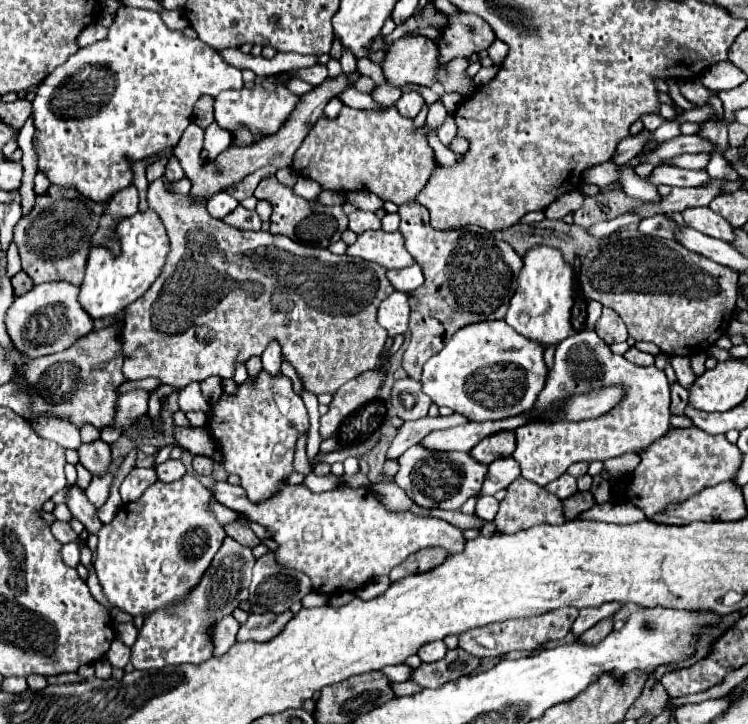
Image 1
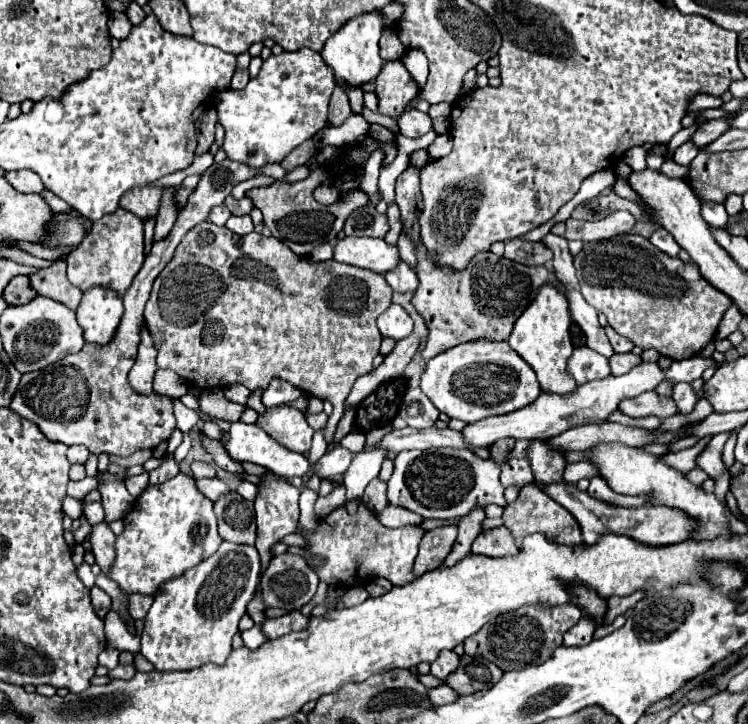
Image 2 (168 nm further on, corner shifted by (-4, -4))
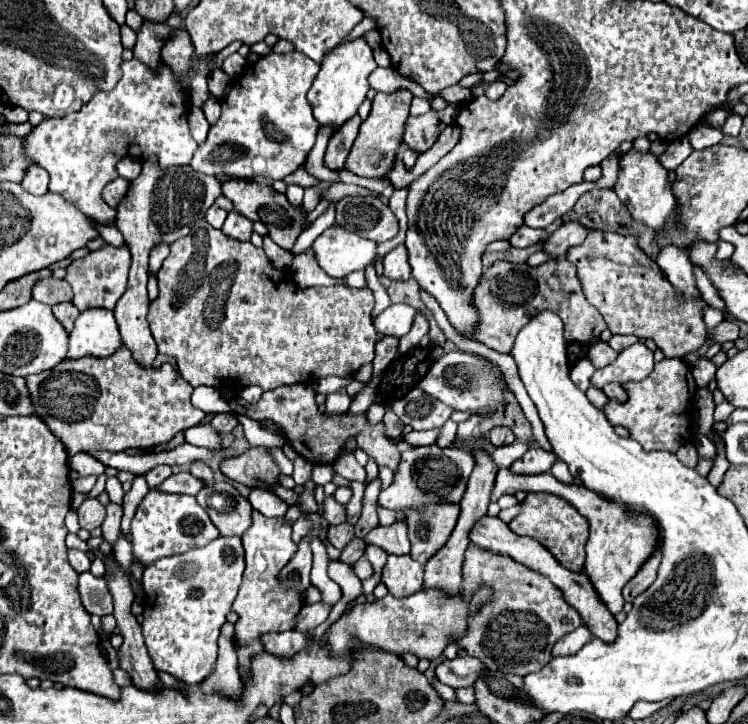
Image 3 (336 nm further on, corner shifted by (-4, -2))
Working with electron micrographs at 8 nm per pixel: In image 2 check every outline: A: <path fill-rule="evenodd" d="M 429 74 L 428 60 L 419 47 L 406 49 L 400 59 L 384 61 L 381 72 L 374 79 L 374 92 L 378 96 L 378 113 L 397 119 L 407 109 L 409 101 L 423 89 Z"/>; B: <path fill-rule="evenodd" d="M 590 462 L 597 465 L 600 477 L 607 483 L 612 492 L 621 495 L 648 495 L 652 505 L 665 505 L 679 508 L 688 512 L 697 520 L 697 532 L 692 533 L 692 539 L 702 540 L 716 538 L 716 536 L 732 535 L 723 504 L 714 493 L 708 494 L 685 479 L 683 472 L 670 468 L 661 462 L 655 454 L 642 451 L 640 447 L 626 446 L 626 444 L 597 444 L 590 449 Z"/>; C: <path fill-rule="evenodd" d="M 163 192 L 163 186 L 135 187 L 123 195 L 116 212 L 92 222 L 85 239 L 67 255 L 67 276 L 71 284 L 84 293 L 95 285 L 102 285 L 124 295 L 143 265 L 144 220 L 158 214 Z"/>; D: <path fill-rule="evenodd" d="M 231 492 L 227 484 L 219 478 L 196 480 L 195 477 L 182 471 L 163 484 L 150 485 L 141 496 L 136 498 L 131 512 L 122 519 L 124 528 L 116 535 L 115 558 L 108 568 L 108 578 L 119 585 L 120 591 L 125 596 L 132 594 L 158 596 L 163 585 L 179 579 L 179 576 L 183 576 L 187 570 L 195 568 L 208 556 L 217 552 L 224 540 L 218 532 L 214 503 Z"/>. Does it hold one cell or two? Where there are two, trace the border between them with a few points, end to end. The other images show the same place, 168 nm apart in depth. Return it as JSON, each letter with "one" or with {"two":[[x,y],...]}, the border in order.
{"A":{"two":[[400,58],[410,73],[420,88]]},"B":"one","C":{"two":[[120,207],[129,209],[144,219]]},"D":{"two":[[196,480],[198,489],[214,502]]}}

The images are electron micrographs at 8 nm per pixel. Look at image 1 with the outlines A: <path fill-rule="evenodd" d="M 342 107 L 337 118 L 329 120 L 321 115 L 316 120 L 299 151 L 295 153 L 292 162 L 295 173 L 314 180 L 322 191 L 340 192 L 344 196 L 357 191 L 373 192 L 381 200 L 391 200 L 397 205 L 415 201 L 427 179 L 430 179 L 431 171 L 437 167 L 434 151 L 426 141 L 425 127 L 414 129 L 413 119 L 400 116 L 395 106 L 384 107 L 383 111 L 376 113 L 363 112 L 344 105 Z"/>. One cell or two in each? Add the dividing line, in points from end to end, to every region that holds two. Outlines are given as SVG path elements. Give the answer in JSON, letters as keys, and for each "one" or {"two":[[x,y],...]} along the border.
{"A":"one"}

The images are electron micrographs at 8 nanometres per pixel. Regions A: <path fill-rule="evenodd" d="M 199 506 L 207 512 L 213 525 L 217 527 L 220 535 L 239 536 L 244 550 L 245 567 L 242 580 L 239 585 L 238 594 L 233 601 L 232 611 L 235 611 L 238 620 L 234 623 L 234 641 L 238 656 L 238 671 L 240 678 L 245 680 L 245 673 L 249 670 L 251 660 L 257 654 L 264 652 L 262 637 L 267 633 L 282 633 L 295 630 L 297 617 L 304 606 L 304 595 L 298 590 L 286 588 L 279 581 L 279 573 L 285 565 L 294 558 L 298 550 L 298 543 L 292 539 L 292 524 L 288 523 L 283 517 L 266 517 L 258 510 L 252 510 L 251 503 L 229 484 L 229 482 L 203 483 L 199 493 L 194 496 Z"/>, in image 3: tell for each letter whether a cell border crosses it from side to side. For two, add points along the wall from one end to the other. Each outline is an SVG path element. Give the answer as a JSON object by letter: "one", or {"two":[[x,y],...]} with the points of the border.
{"A":{"two":[[252,510],[250,513],[251,523],[240,536]]}}

